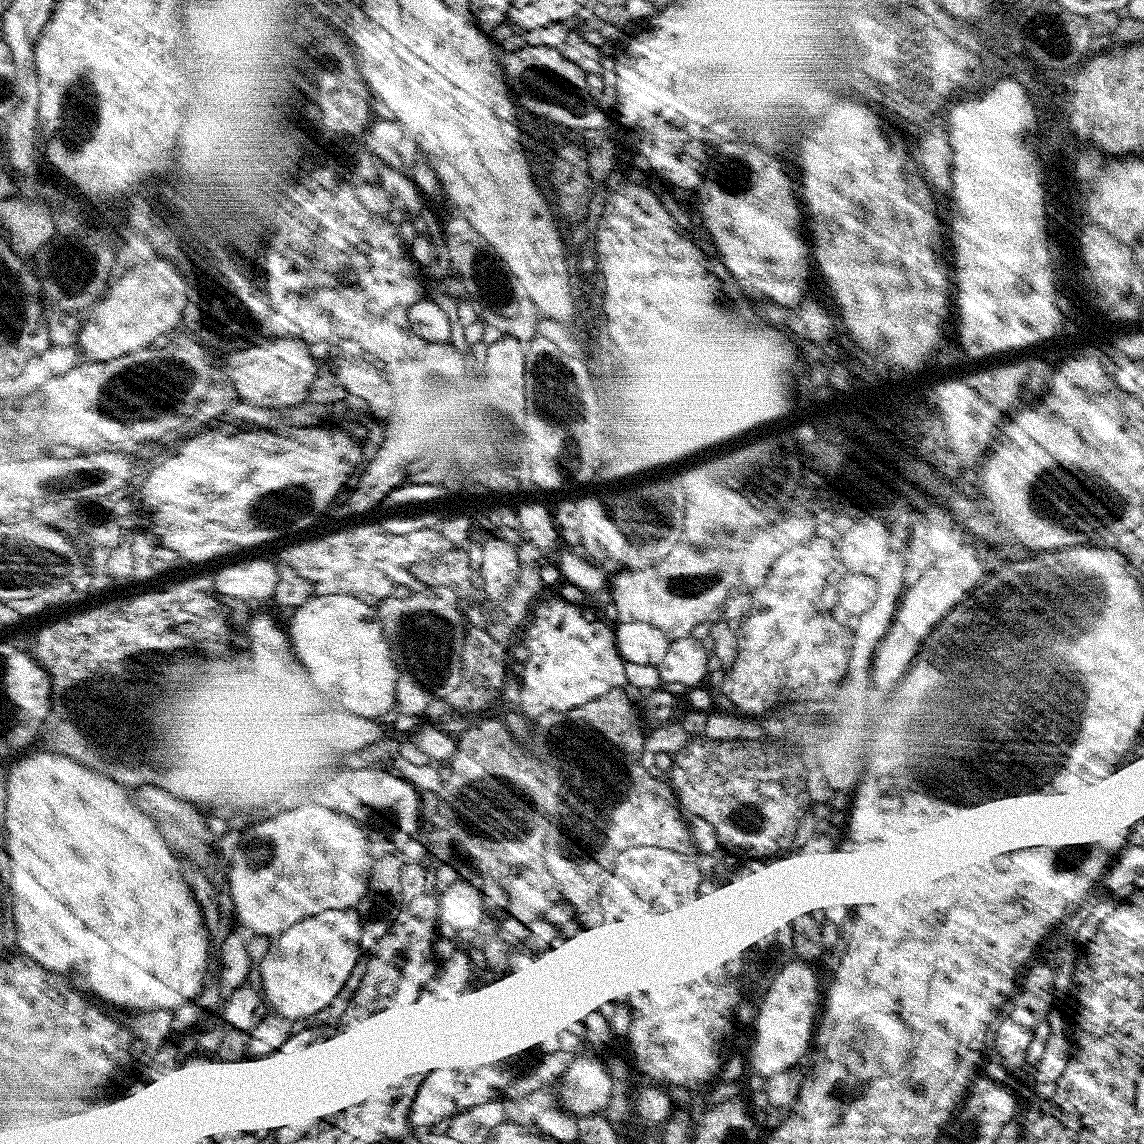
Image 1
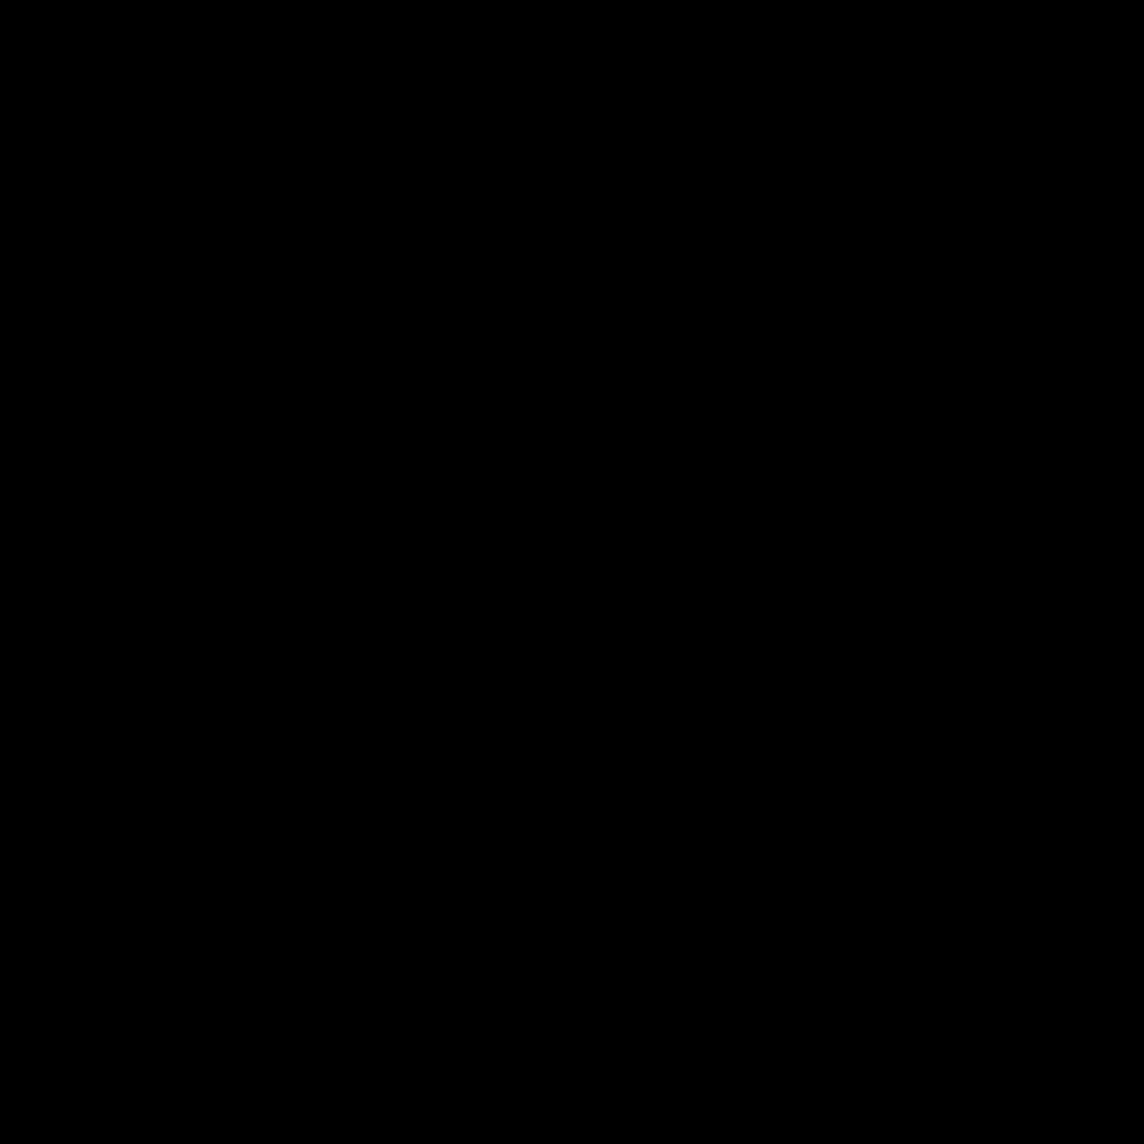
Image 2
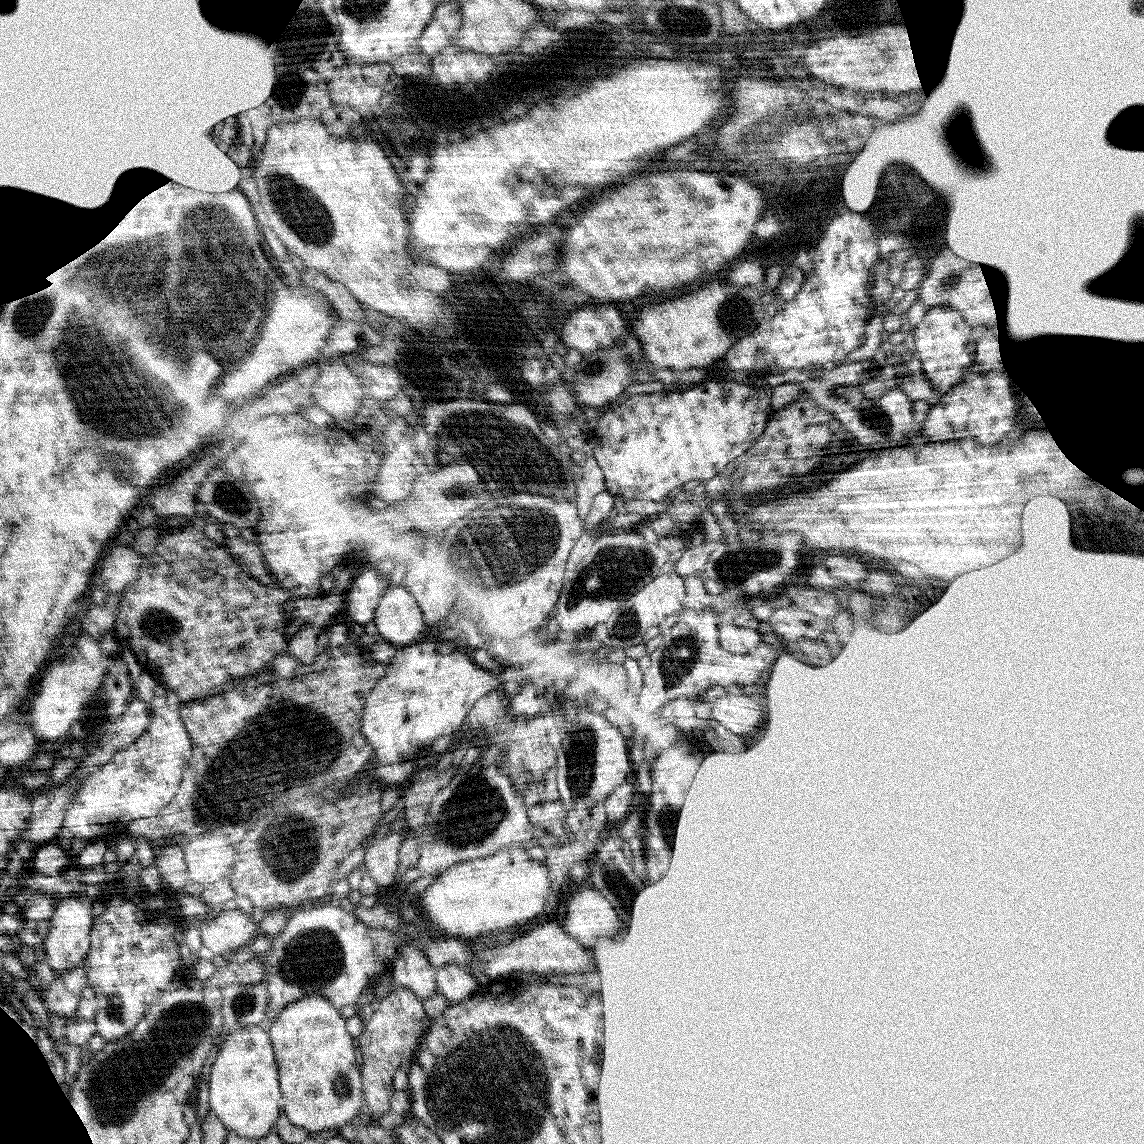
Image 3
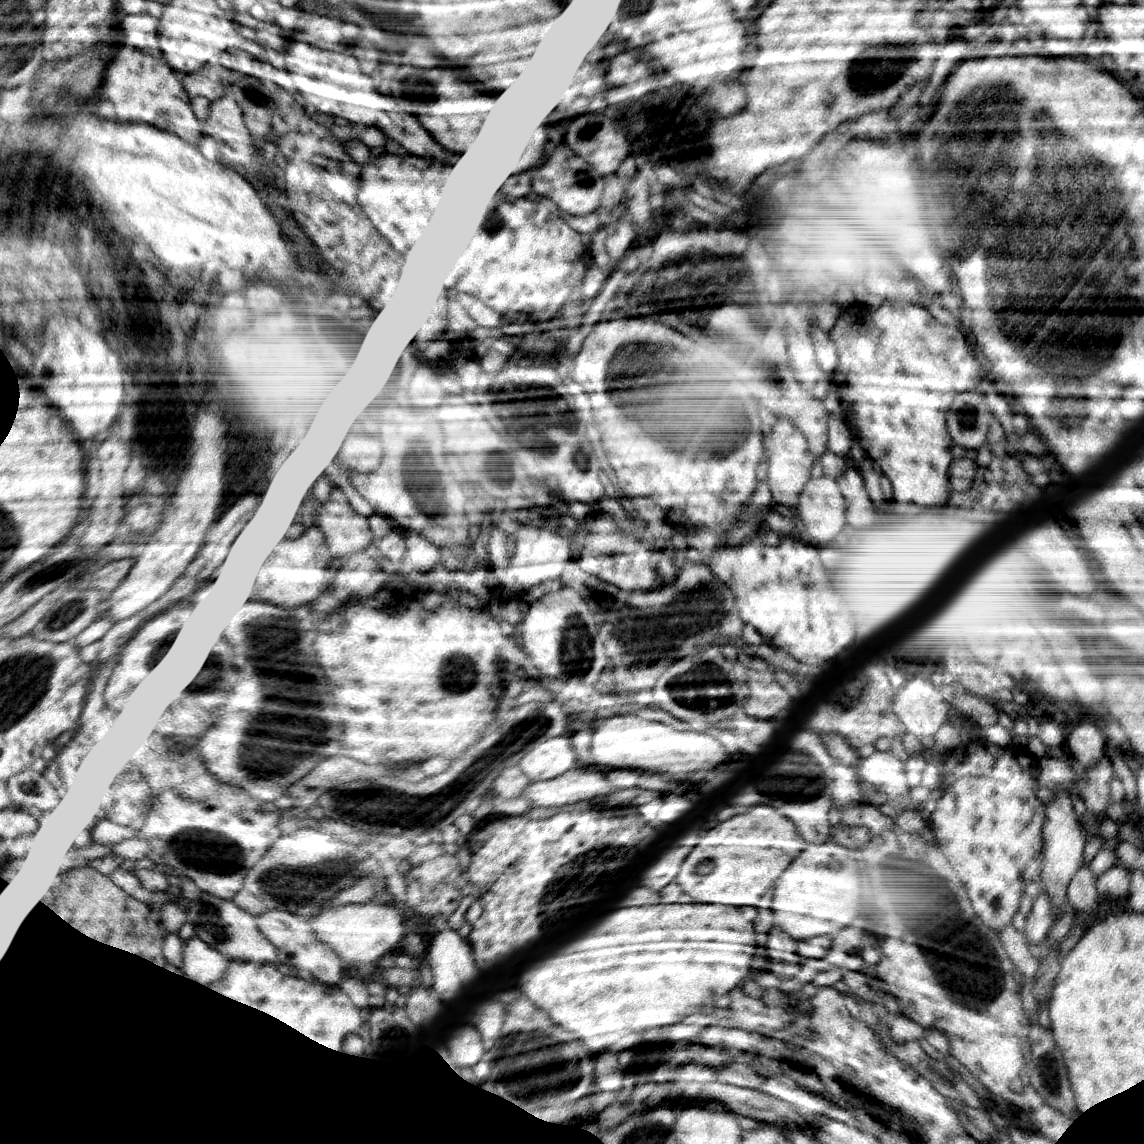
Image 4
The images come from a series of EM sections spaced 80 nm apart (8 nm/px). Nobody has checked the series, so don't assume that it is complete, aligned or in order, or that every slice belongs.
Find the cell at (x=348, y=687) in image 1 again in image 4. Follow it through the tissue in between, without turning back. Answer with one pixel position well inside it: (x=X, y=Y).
(x=627, y=743)

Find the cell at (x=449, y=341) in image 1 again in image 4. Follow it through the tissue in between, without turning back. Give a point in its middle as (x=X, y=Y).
(x=364, y=453)

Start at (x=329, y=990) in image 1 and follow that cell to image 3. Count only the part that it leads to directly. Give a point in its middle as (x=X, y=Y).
(x=245, y=1092)

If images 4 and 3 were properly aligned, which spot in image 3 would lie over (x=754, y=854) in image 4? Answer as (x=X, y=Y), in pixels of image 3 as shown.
(x=311, y=1062)

